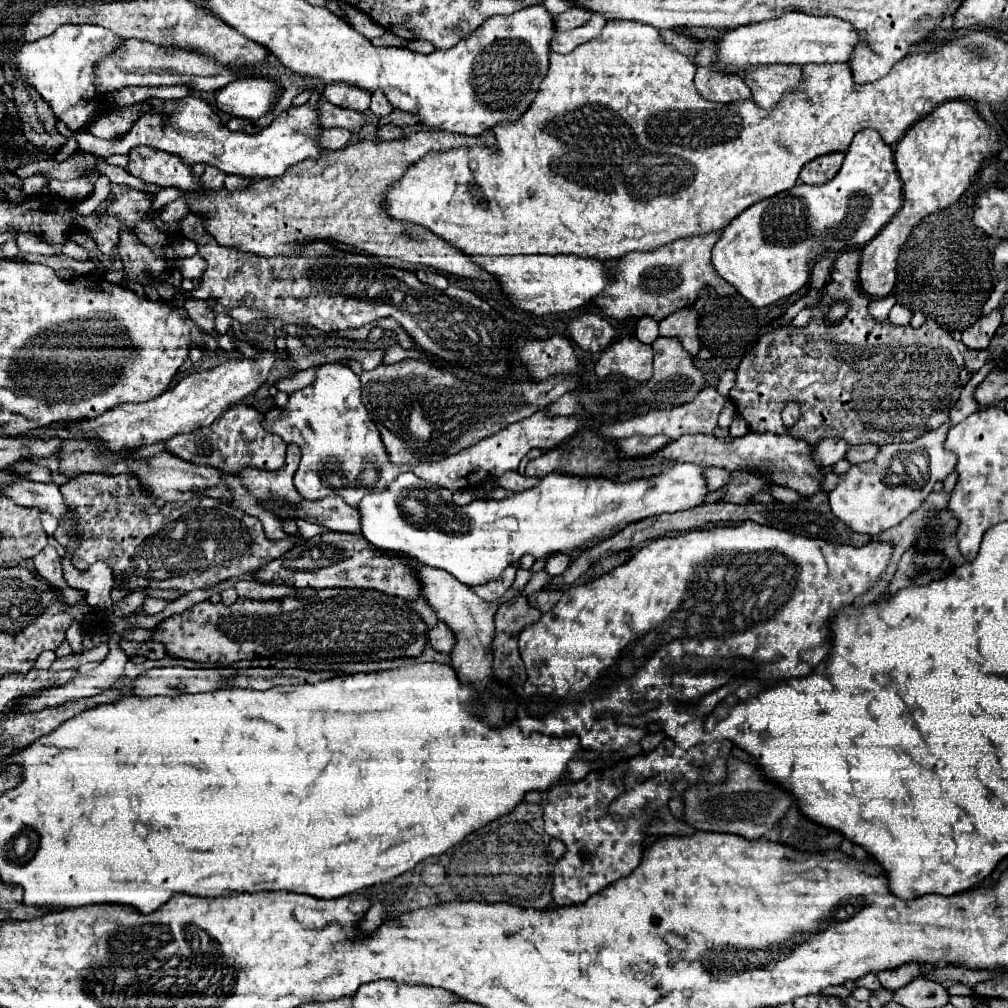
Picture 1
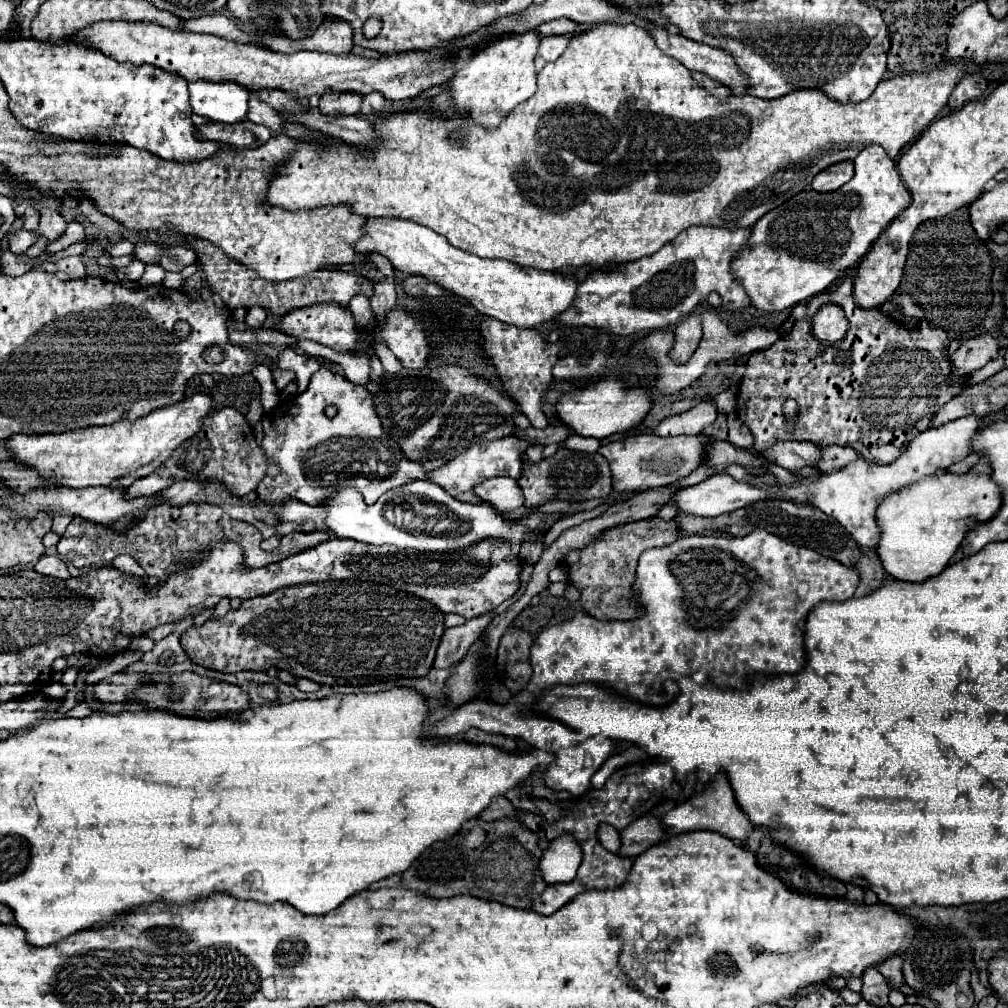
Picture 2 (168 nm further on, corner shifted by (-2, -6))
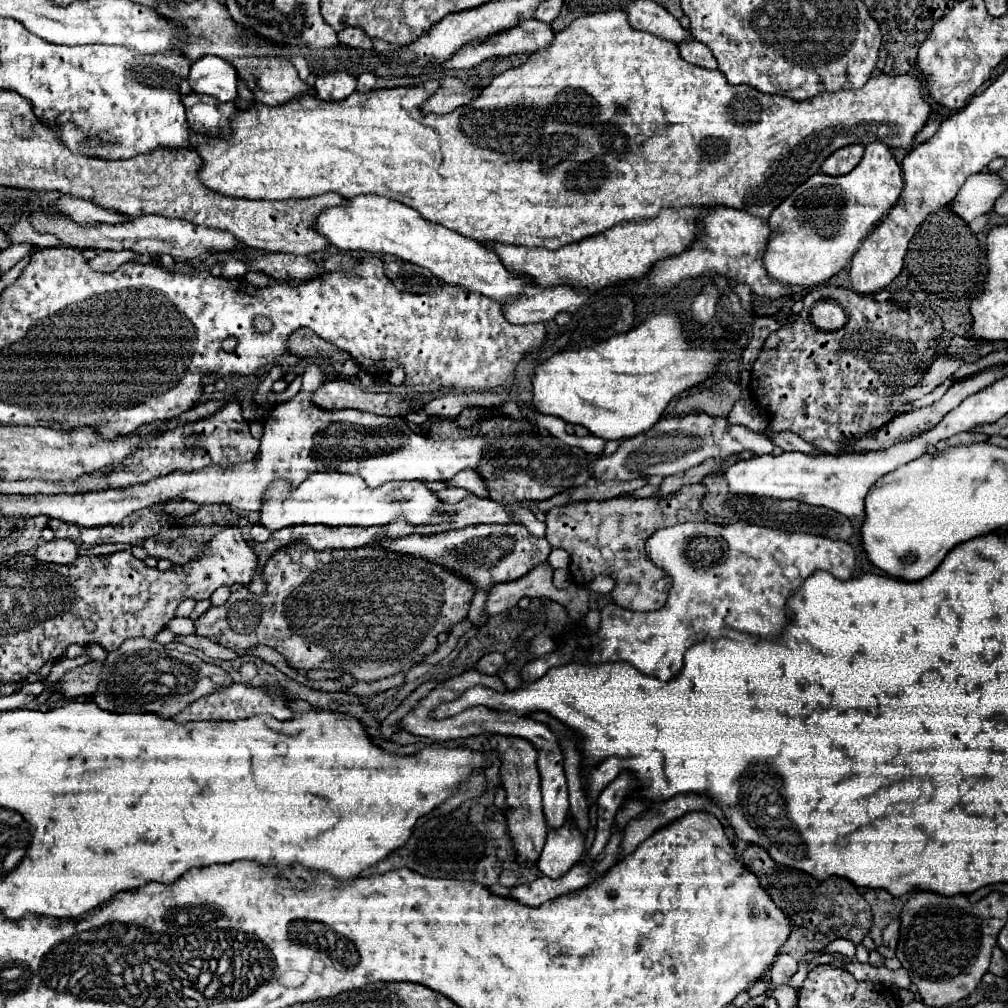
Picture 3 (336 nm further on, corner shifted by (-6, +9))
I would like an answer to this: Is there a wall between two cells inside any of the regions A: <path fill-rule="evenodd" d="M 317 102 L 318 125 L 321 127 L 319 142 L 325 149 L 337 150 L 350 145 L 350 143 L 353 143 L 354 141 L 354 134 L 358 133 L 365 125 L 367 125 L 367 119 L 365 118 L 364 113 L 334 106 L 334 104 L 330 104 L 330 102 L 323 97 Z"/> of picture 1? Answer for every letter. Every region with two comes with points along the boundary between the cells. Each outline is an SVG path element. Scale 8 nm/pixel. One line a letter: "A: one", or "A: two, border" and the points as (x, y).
A: two, border (321, 129), (341, 127), (353, 134)

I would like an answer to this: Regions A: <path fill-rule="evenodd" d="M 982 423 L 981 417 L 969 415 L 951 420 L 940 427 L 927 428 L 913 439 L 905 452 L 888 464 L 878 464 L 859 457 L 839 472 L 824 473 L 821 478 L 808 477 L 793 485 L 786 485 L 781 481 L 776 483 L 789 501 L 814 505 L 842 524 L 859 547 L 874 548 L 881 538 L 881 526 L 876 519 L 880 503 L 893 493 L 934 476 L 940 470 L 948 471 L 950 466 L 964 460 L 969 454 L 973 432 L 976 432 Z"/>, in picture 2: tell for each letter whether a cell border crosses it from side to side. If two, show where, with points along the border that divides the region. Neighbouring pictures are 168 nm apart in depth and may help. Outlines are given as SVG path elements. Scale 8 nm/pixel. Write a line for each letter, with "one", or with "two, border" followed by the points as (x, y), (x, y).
A: one

